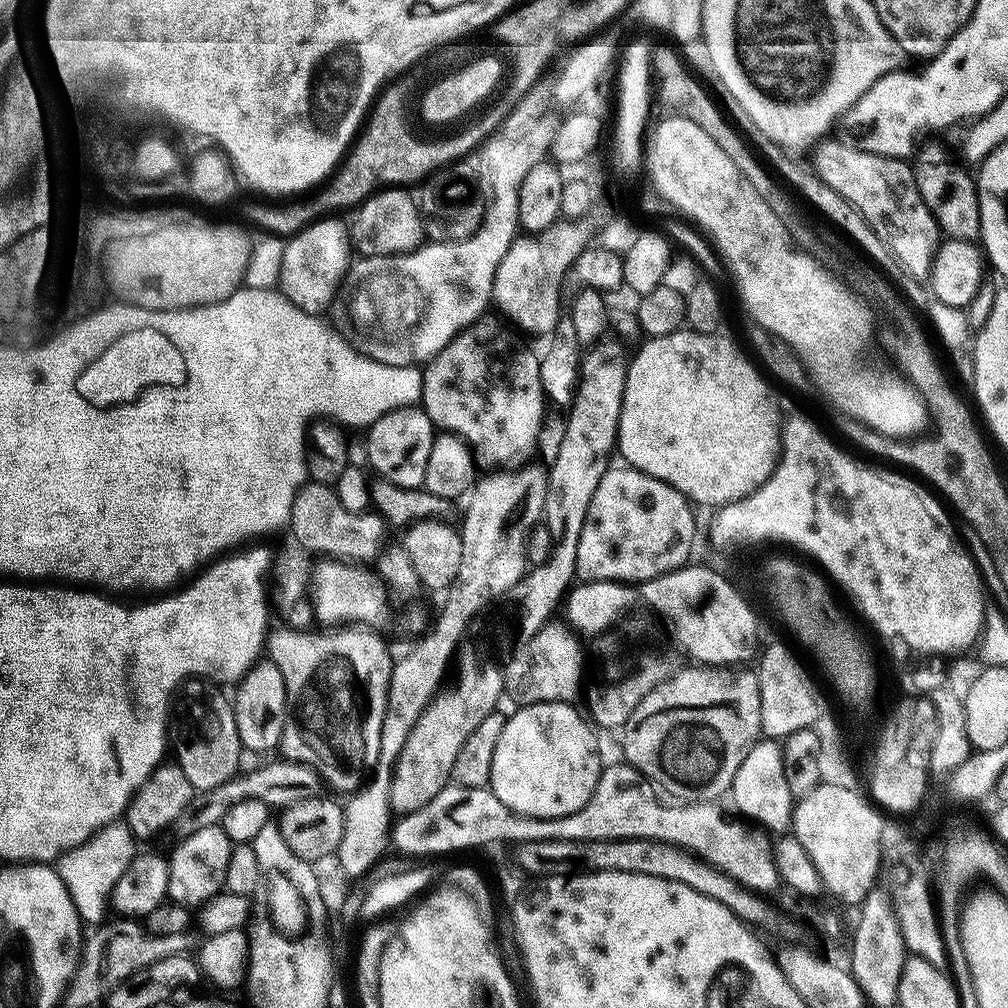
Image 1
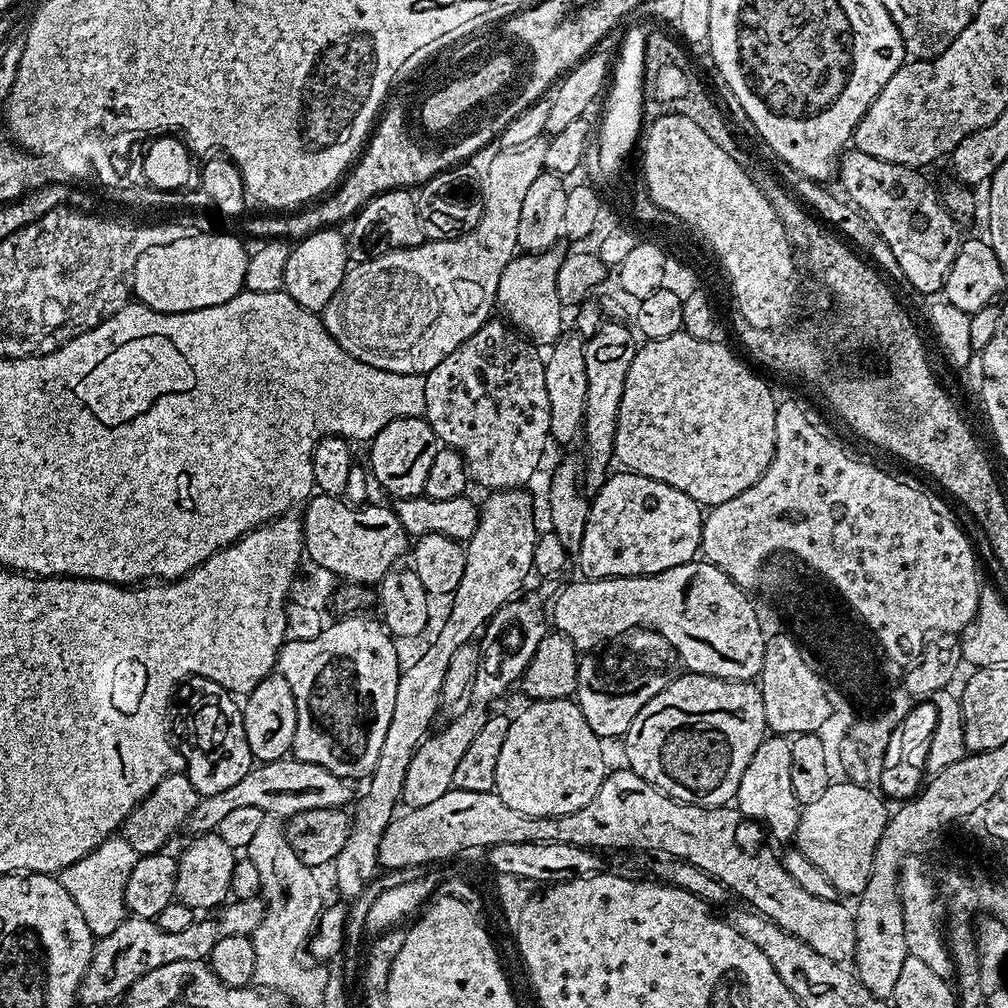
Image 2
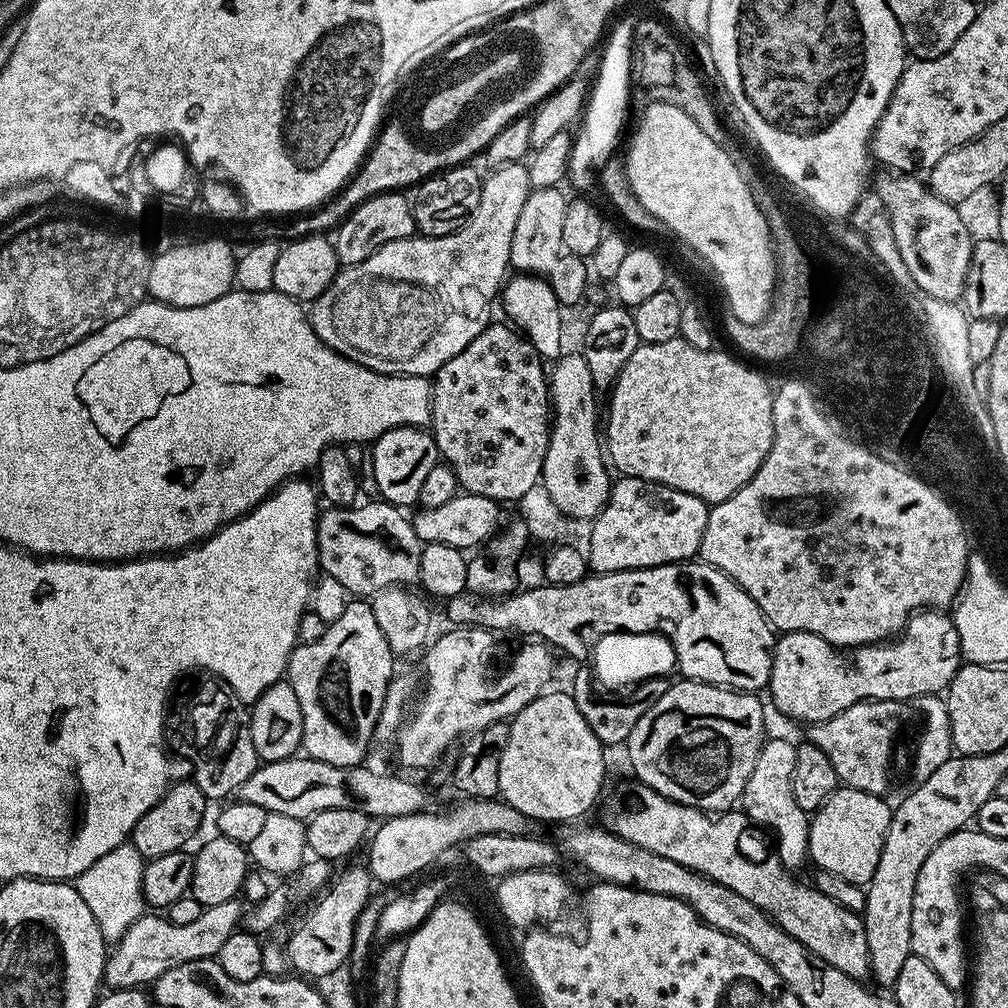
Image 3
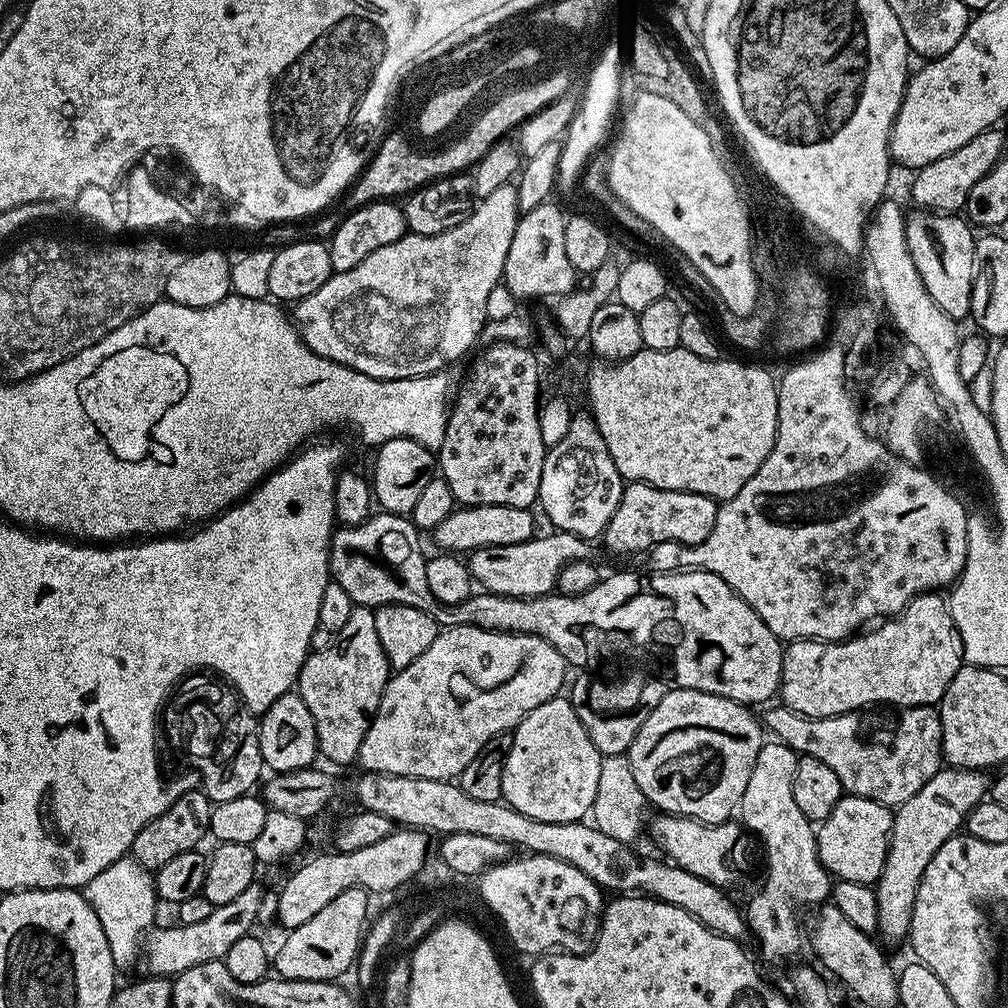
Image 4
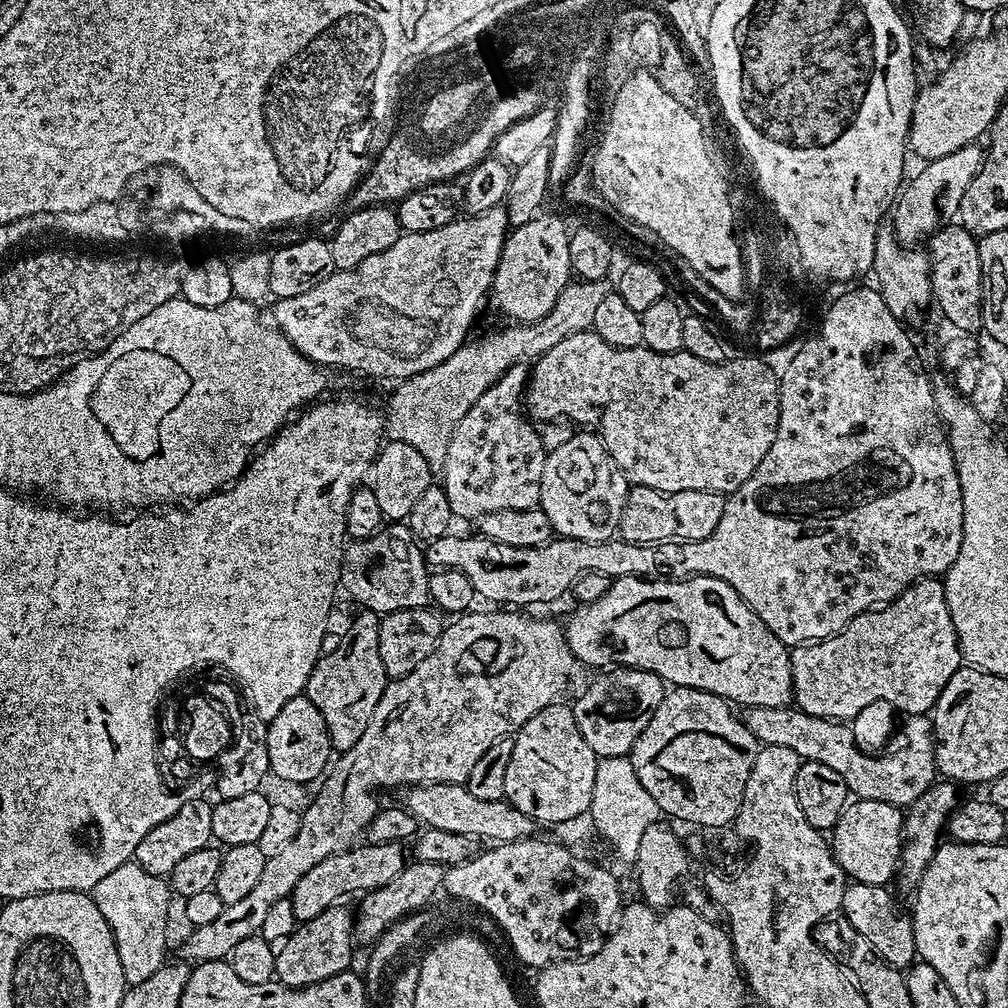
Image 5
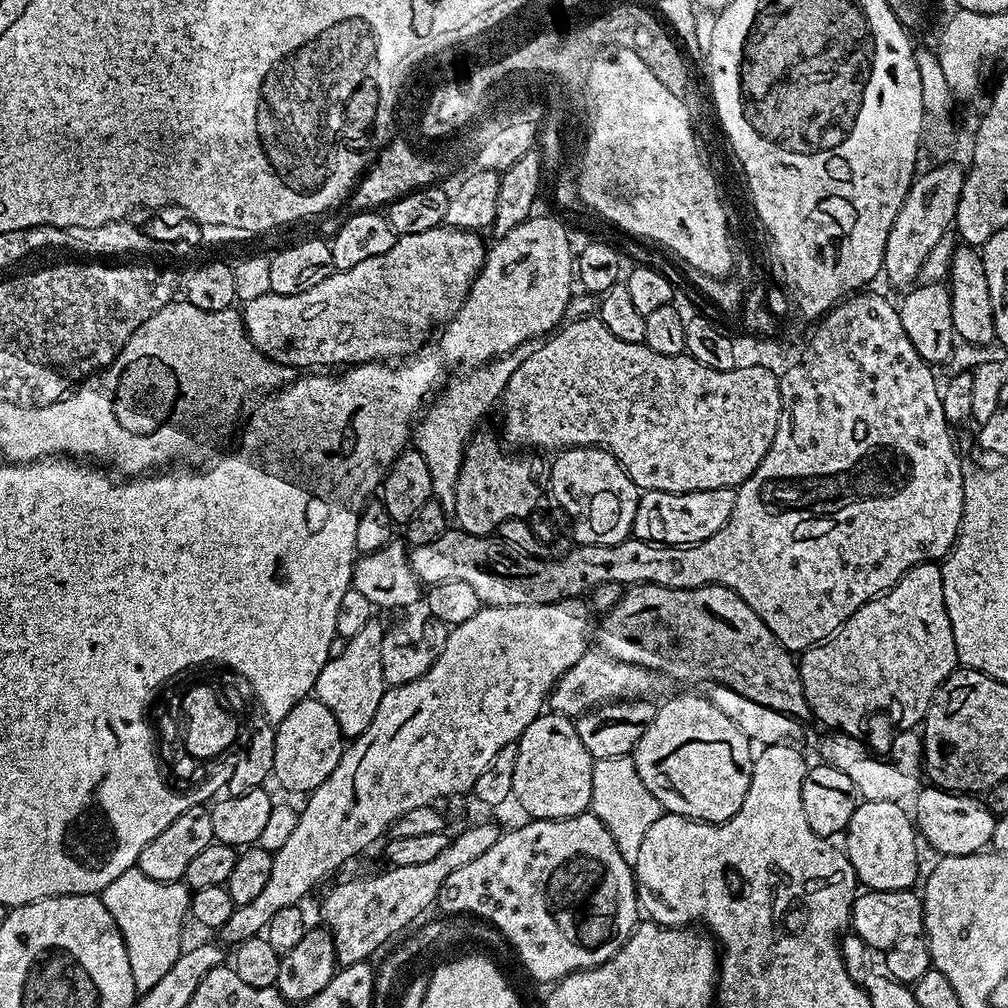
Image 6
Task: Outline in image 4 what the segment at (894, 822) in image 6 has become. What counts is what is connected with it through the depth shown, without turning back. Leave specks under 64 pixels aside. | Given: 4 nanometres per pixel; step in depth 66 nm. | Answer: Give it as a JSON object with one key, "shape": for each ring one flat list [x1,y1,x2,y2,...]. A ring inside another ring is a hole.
{"shape":[[845,794,828,817,819,821,816,849,824,867,836,880,876,884,877,877,882,874,885,849,891,838,893,813,893,809,875,804,870,798]]}

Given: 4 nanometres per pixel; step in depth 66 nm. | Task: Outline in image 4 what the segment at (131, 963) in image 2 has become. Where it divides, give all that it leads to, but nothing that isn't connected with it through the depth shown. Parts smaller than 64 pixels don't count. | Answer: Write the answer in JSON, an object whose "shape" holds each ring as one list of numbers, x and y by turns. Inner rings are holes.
{"shape":[[254,882,238,898,225,904,213,907,211,914,202,918,202,922,182,924,173,923,173,928,153,927,142,940,142,964,148,976,174,978,190,966,198,966,198,962,223,960,226,950,238,942,238,938,249,935,256,924,258,902,262,893,259,883]]}

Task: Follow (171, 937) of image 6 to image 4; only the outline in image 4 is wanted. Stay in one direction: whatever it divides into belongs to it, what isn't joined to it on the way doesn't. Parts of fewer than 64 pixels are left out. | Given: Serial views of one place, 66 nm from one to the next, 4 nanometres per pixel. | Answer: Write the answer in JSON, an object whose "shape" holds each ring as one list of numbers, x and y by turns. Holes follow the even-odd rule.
{"shape":[[125,858,115,860,100,876,92,879,87,885,86,895,92,901,94,914,100,916,102,930,110,942,110,954,116,957,117,965,132,964,142,952,142,937,153,927,151,920,156,916,156,881,150,878,147,868,141,868,137,860],[136,956,136,958,135,958]]}

